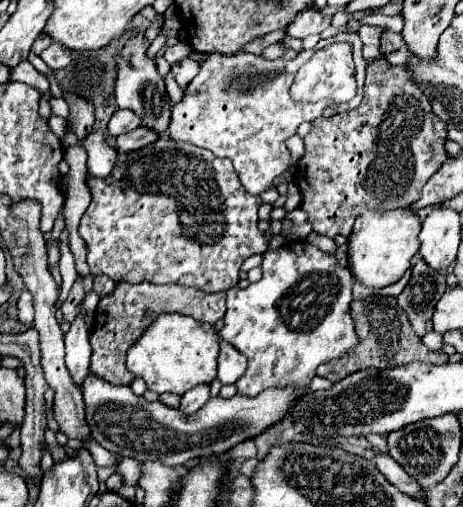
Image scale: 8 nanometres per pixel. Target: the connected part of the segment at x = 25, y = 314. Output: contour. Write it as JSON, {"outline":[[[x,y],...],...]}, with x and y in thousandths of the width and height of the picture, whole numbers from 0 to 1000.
{"outline":[[[50,568],[50,576],[45,576],[37,607],[41,607],[41,631],[54,635],[54,639],[67,639],[71,623],[76,623],[76,611],[71,611],[71,584],[58,568]]]}

